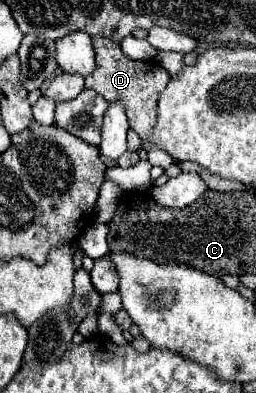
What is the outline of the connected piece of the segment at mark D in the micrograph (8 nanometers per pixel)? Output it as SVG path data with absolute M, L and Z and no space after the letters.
M94 36L92 38L92 46L96 50L96 68L94 68L92 74L86 76L86 88L96 90L108 102L122 102L124 108L126 108L126 116L128 116L130 128L142 138L144 150L148 152L148 162L152 166L168 168L170 164L174 164L170 154L166 150L162 150L160 146L152 146L148 142L148 138L150 138L150 134L154 130L154 124L156 124L156 104L158 104L158 98L160 98L162 90L170 82L168 72L158 64L158 60L132 60L132 58L128 58L122 52L120 42L114 42L110 38Z

